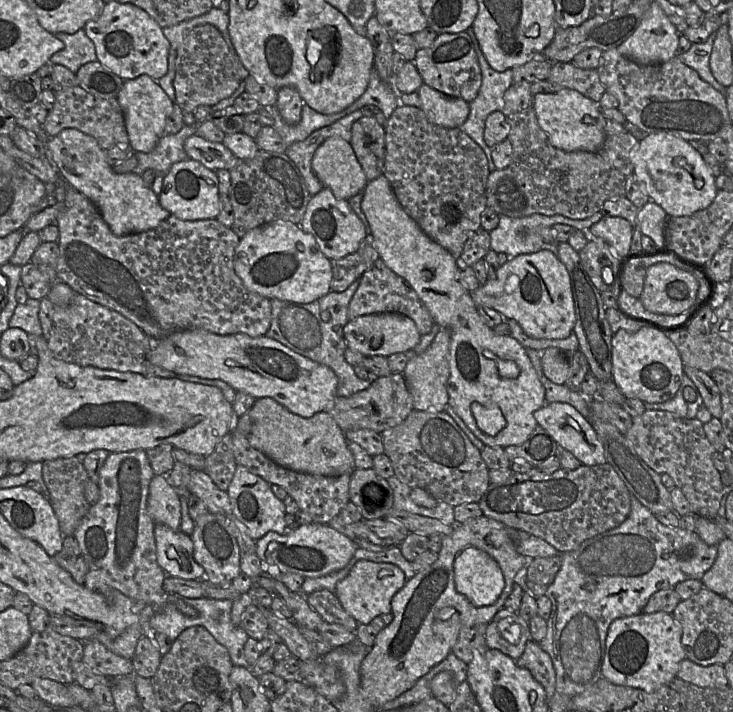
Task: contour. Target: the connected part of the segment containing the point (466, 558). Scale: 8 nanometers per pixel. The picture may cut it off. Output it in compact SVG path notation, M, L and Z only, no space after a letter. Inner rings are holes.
M473 547L464 549L454 563L456 590L475 606L497 601L505 589L504 574L486 552Z

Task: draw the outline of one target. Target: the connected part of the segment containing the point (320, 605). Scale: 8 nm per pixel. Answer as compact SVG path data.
M328 590L315 591L306 597L307 603L330 624L338 624L355 632L359 623L344 609L335 593Z

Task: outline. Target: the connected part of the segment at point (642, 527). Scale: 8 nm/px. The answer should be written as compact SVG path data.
M631 494L630 498L630 513L621 525L586 540L574 551L560 553L561 567L546 591L552 611L547 620L547 634L539 646L552 659L556 673L555 689L560 694L579 694L602 678L606 637L615 619L641 614L651 595L659 590L674 589L678 583L689 579L701 580L717 557L717 546L707 545L695 531L661 524Z

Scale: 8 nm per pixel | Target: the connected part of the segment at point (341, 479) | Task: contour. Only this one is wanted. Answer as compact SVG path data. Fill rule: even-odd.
M236 428L230 434L236 464L245 466L252 474L261 477L270 485L282 487L297 502L300 510L308 513L314 522L328 525L350 502L351 473L328 477L297 472L278 465L265 454L252 447L247 438Z

